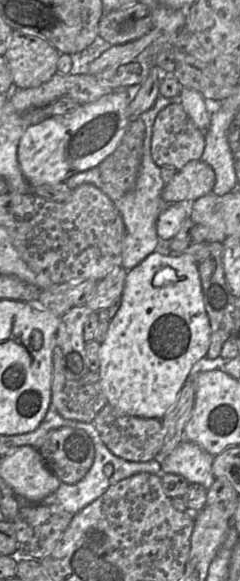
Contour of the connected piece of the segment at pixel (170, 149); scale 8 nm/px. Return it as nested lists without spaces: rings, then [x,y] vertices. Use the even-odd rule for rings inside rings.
[[[179,102],[172,103],[158,113],[153,125],[151,139],[153,161],[160,168],[172,166],[179,171],[190,161],[201,159],[206,143],[205,135],[206,133],[195,126]]]

